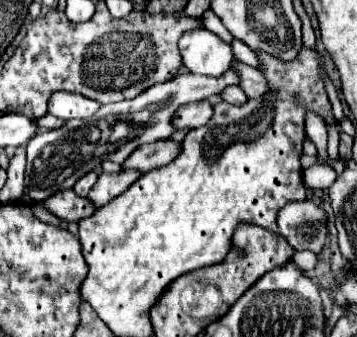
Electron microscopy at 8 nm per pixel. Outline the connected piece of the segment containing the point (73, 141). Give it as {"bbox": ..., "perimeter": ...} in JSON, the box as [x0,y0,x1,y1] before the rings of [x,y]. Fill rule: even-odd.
{"bbox":[24,68,240,202],"perimeter":[[[234,68],[224,72],[220,78],[178,74],[174,80],[150,86],[146,92],[142,92],[132,100],[122,100],[120,104],[102,106],[100,112],[96,112],[90,120],[68,120],[66,126],[58,130],[36,134],[26,146],[28,148],[26,178],[24,178],[26,194],[36,202],[46,200],[58,190],[72,188],[86,172],[96,170],[104,160],[124,164],[124,160],[140,144],[162,140],[174,134],[172,118],[180,106],[220,94],[224,88],[232,84],[240,84],[240,76]]]}

